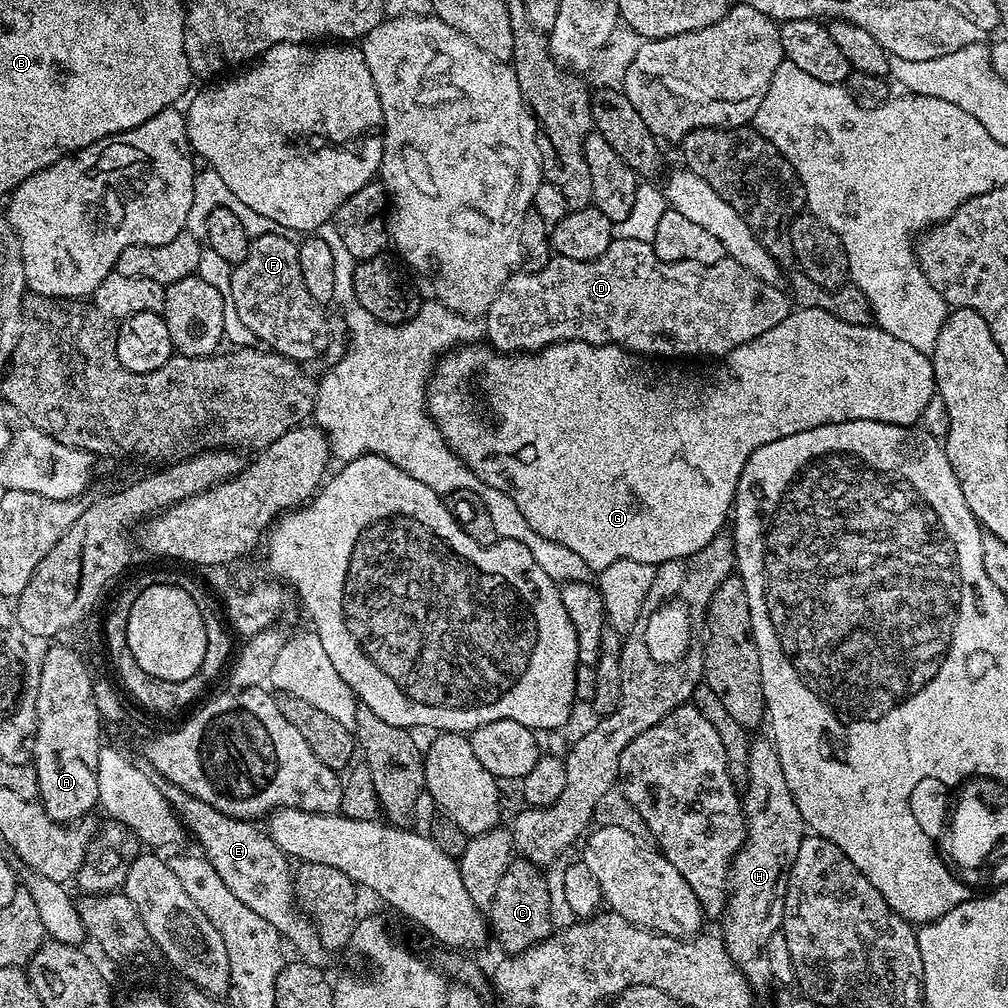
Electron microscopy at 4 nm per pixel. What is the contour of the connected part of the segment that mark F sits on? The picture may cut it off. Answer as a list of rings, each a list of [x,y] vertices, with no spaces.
[[[273,234],[258,236],[251,241],[246,258],[241,264],[231,269],[232,277],[228,280],[227,295],[230,297],[230,308],[236,311],[240,324],[248,332],[253,332],[261,340],[265,349],[289,356],[297,362],[316,360],[328,348],[328,316],[321,305],[306,290],[300,265],[300,246],[294,239],[287,240],[287,235]]]

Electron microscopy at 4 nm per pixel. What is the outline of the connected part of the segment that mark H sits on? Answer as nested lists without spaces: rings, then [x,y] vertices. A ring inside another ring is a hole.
[[[771,739],[749,743],[749,782],[742,792],[742,803],[748,833],[732,860],[728,907],[722,917],[722,939],[748,984],[753,990],[760,990],[773,983],[770,958],[766,954],[768,943],[776,932],[781,931],[790,870],[794,858],[798,858],[798,846],[802,846],[806,835],[798,802],[794,802],[790,794],[786,774],[782,774],[782,762]]]

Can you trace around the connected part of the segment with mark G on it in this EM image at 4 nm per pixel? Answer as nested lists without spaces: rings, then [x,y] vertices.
[[[797,307],[789,311],[786,319],[778,322],[778,326],[766,330],[766,334],[719,357],[713,363],[716,364],[713,368],[704,368],[696,373],[687,372],[684,368],[668,368],[659,376],[648,365],[651,363],[616,344],[563,340],[557,344],[547,344],[539,352],[513,354],[497,352],[487,342],[472,343],[461,343],[437,359],[426,389],[428,417],[436,423],[450,450],[454,450],[458,459],[470,466],[470,470],[474,470],[474,474],[478,474],[486,486],[494,486],[494,490],[502,490],[514,498],[514,506],[522,510],[522,518],[526,518],[526,522],[530,522],[530,526],[534,526],[542,538],[550,538],[550,542],[558,542],[574,550],[574,554],[586,562],[589,570],[603,570],[619,560],[657,565],[702,550],[714,537],[725,531],[724,523],[727,520],[729,523],[734,508],[738,478],[742,478],[742,470],[750,454],[766,446],[766,442],[778,442],[778,438],[786,438],[802,430],[814,430],[824,424],[847,420],[873,420],[912,426],[926,410],[926,402],[930,402],[930,398],[936,395],[932,361],[922,350],[914,350],[914,346],[894,338],[894,334],[886,334],[886,330],[872,324],[842,322],[842,318],[834,318],[834,314],[817,308]]]

